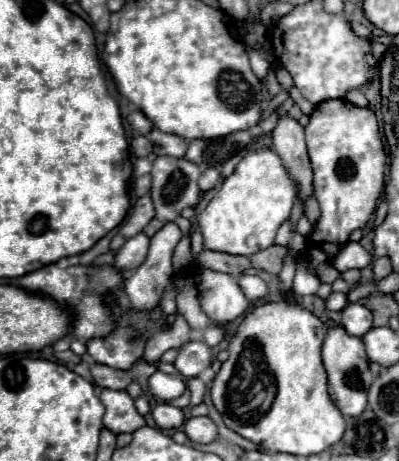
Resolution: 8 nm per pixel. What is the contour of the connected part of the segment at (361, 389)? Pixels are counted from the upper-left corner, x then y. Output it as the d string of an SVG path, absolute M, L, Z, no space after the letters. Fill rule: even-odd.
M334 324L328 328L324 344L322 344L322 358L328 372L328 386L332 400L340 408L344 416L360 416L366 408L366 394L374 382L374 376L370 372L370 360L366 356L366 350L362 348L362 340L356 336L350 336L340 324Z

